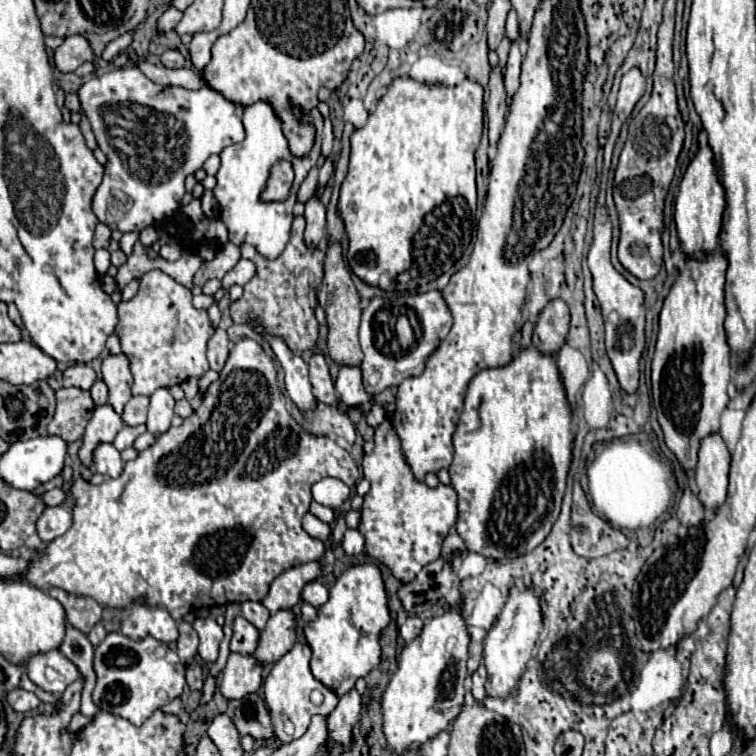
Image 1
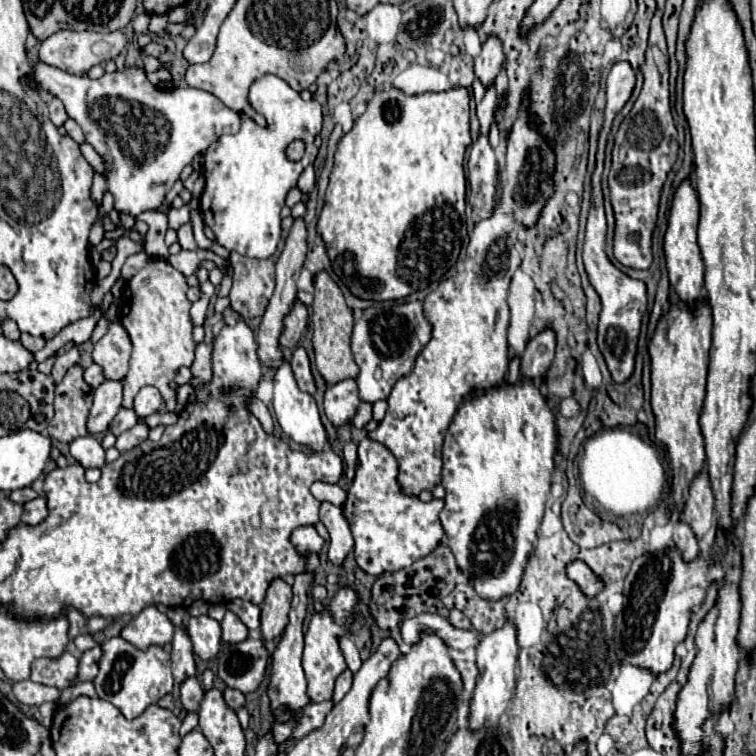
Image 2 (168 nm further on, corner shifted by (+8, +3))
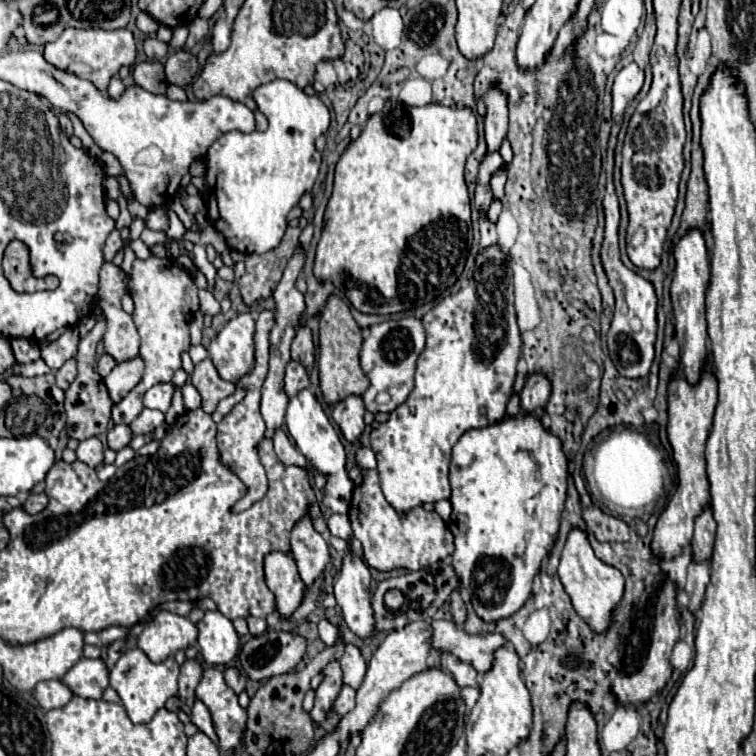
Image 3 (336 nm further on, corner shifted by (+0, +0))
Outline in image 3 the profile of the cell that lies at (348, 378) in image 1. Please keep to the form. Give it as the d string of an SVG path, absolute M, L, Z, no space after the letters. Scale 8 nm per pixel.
M348 396L344 400L340 400L338 404L334 404L334 412L332 418L334 422L340 426L344 438L348 442L356 442L364 430L364 402L362 396Z

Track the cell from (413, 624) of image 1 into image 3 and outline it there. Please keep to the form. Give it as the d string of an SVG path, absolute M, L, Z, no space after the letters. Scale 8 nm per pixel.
M432 620L432 650L442 654L454 654L464 662L470 662L480 674L492 666L492 654L504 646L506 640L498 632L468 634L464 628L448 620Z

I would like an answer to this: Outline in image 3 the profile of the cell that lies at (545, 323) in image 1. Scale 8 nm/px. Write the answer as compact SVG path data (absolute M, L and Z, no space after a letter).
M540 372L528 374L526 384L520 392L522 410L524 412L538 412L540 408L546 406L548 396L550 396L550 380Z

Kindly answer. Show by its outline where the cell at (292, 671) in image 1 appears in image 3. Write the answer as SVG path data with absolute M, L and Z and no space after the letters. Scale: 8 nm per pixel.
M302 518L296 524L296 530L292 530L290 546L302 582L306 584L306 588L312 588L314 580L324 572L330 562L328 542L312 528L312 522L308 518Z

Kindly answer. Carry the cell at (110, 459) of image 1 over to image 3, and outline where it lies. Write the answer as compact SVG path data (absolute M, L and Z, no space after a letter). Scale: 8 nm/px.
M88 438L88 440L80 442L80 446L76 450L76 456L84 464L88 464L90 468L102 466L104 464L104 448L102 448L102 442L98 438Z

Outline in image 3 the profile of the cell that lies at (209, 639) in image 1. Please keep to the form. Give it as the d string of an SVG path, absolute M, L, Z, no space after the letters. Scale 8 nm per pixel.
M206 612L198 622L198 646L208 664L224 666L236 656L240 640L232 622L224 618L224 614Z

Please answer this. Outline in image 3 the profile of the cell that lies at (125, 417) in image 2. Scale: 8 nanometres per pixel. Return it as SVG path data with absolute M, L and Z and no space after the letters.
M116 424L116 426L108 432L108 446L118 452L120 448L128 446L130 438L132 438L130 426L128 426L128 424Z

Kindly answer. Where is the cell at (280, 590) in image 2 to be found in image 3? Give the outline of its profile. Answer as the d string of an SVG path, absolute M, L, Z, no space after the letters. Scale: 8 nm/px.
M268 554L264 558L266 584L276 598L276 610L282 618L290 618L304 598L304 582L298 576L296 562L290 554Z

